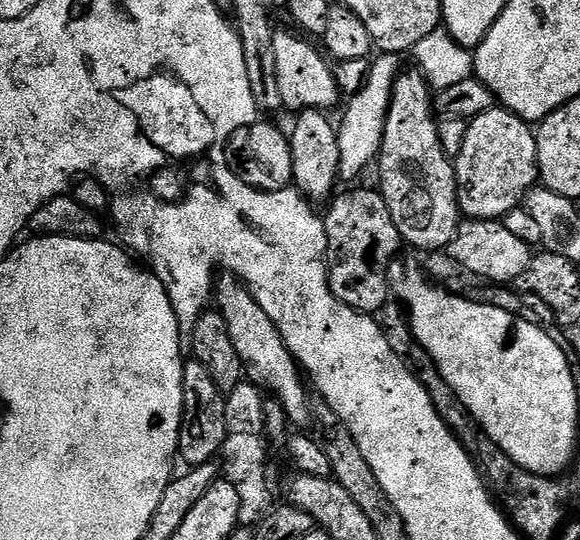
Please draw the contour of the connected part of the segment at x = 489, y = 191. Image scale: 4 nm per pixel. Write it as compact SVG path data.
M495 105L488 113L480 113L468 122L468 133L464 133L464 146L458 158L453 160L455 183L458 186L458 208L467 220L505 220L512 209L523 206L526 194L534 190L539 182L538 137L535 128L516 113Z

